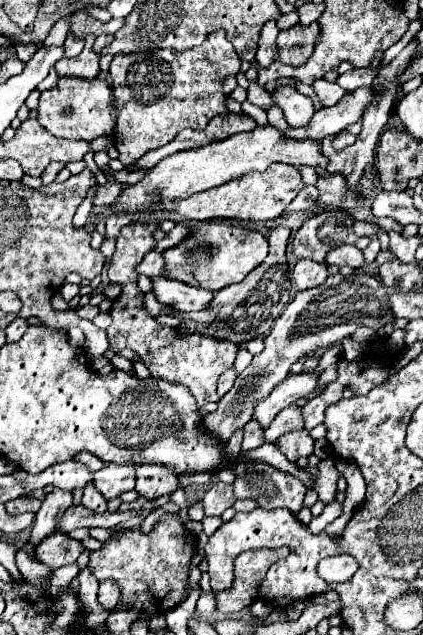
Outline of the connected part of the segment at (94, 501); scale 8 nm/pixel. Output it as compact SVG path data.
M87 484L85 488L83 488L83 506L85 508L89 508L89 510L93 510L93 512L105 512L107 510L107 500L105 500L105 496L101 496L101 492L97 492L95 488L93 488L93 484Z

